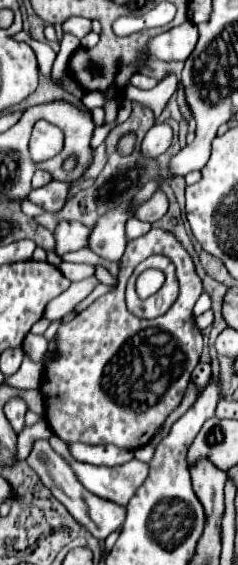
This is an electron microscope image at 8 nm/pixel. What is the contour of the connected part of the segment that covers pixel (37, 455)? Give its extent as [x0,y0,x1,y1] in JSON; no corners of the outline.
[27,441,125,541]

